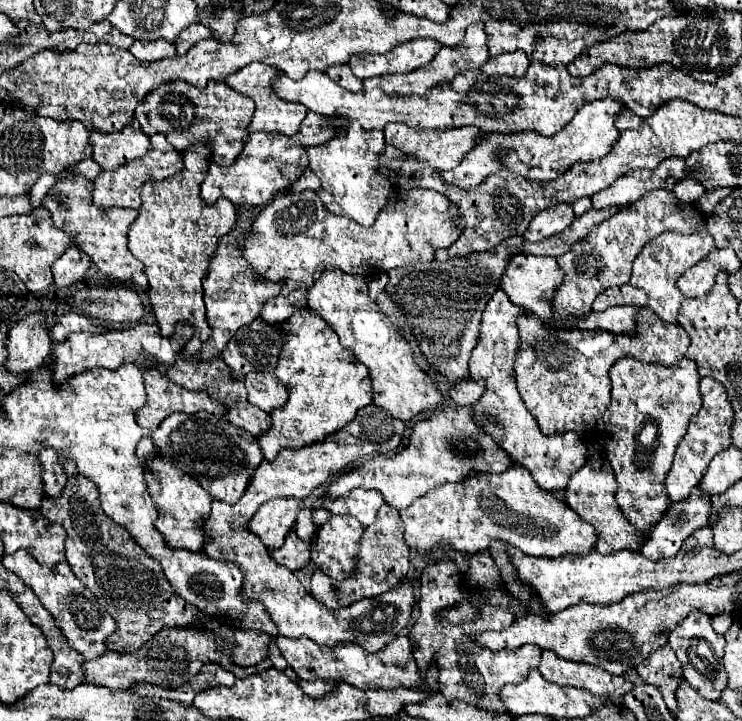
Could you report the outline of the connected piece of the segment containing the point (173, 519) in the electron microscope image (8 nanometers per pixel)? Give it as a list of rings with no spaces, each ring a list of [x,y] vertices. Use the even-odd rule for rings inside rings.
[[[154,458],[148,468],[146,468],[146,484],[148,490],[158,506],[158,520],[156,520],[156,530],[164,536],[166,546],[172,550],[184,548],[190,552],[202,552],[206,544],[206,532],[204,532],[204,520],[210,514],[210,504],[212,496],[206,490],[200,490],[200,484],[192,480],[188,474],[182,474],[176,470],[172,464],[164,462],[162,458]]]

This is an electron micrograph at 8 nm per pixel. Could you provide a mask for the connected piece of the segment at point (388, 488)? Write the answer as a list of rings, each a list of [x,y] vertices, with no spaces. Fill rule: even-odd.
[[[458,406],[458,408],[444,408],[438,414],[432,414],[428,420],[420,420],[414,424],[410,442],[406,448],[398,450],[394,456],[376,456],[368,462],[364,462],[360,468],[342,474],[330,488],[330,498],[338,498],[346,494],[352,488],[364,488],[364,490],[378,490],[384,496],[384,502],[394,506],[396,510],[408,508],[416,498],[424,496],[430,488],[436,488],[440,484],[448,482],[460,482],[468,472],[504,472],[508,470],[512,460],[488,438],[486,434],[480,434],[476,430],[476,424],[472,422],[472,408]],[[460,438],[474,438],[480,442],[482,450],[474,458],[462,458],[462,454],[456,454],[450,446],[460,442]]]

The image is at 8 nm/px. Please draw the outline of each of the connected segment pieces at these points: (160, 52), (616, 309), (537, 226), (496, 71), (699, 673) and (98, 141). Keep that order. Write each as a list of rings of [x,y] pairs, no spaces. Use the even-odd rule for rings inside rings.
[[[134,42],[130,50],[132,50],[134,58],[140,62],[156,62],[162,58],[176,56],[174,44],[170,44],[170,42]]]
[[[612,306],[604,312],[590,312],[584,318],[576,322],[576,328],[580,330],[608,330],[612,334],[632,334],[636,330],[634,326],[636,318],[636,308],[634,306]]]
[[[560,203],[544,212],[538,212],[528,230],[524,232],[524,238],[528,242],[538,242],[544,238],[550,238],[552,234],[562,232],[564,228],[568,228],[575,218],[572,204]]]
[[[518,50],[512,54],[500,54],[496,58],[490,58],[480,70],[488,76],[524,76],[528,66],[528,56]]]
[[[690,614],[688,618],[684,618],[680,626],[676,626],[676,630],[672,630],[672,634],[668,634],[668,644],[672,646],[678,660],[682,662],[686,682],[700,696],[718,702],[722,690],[726,688],[726,672],[724,672],[724,662],[722,662],[726,640],[724,636],[714,632],[710,620],[712,618],[704,618],[704,614]]]
[[[132,122],[114,134],[100,134],[98,130],[92,130],[90,144],[94,148],[92,158],[104,170],[116,170],[130,160],[142,158],[142,154],[148,152],[150,140],[140,130],[140,124]]]

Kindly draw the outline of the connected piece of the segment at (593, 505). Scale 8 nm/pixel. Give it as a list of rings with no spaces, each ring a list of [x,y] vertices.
[[[594,454],[586,460],[586,464],[576,470],[570,476],[570,482],[566,486],[566,504],[588,524],[592,524],[598,532],[598,542],[596,542],[596,552],[600,554],[612,554],[618,550],[640,550],[640,546],[644,544],[644,534],[638,532],[622,514],[622,510],[618,508],[616,500],[616,478],[614,478],[614,470],[608,464],[606,456],[602,454]]]

